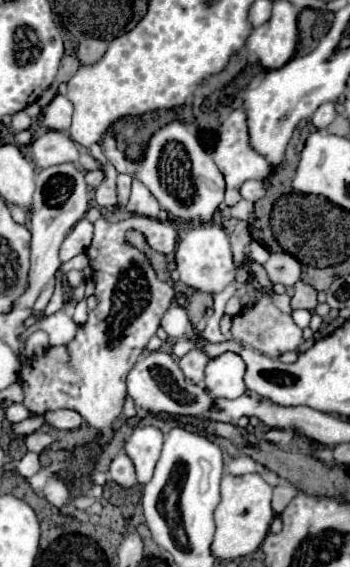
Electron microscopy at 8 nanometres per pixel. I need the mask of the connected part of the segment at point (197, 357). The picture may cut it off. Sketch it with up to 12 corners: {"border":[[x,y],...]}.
{"border":[[191,350],[179,360],[187,380],[201,384],[207,354]]}

